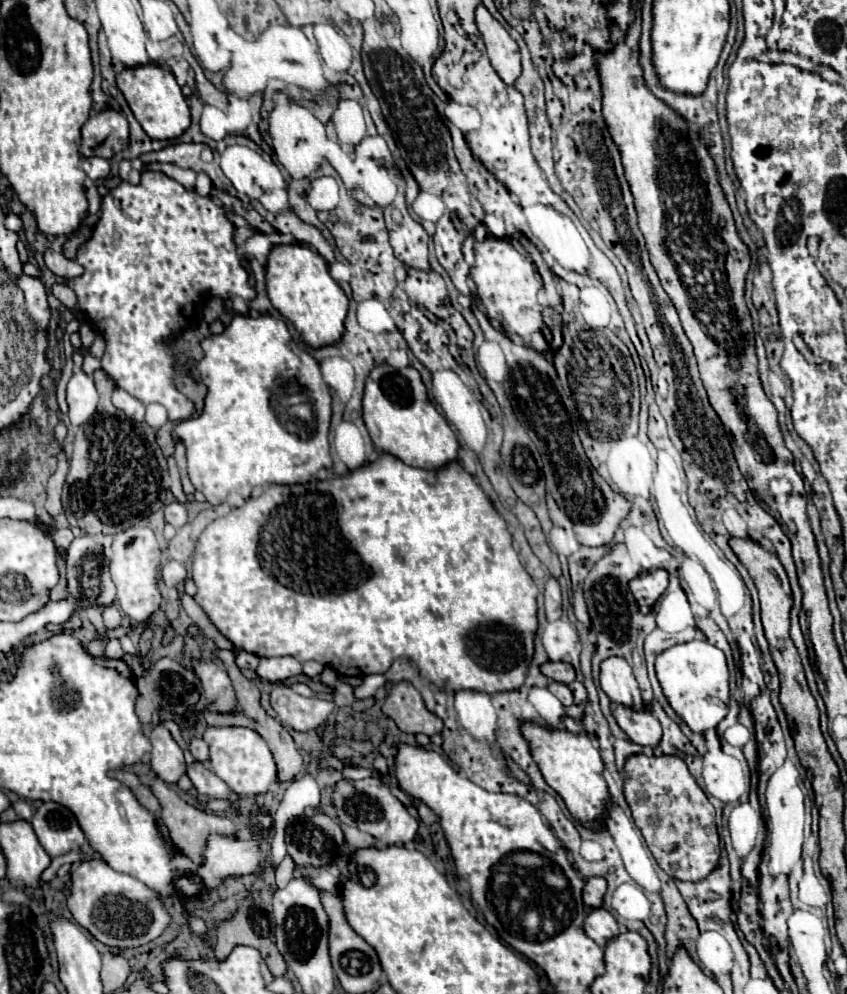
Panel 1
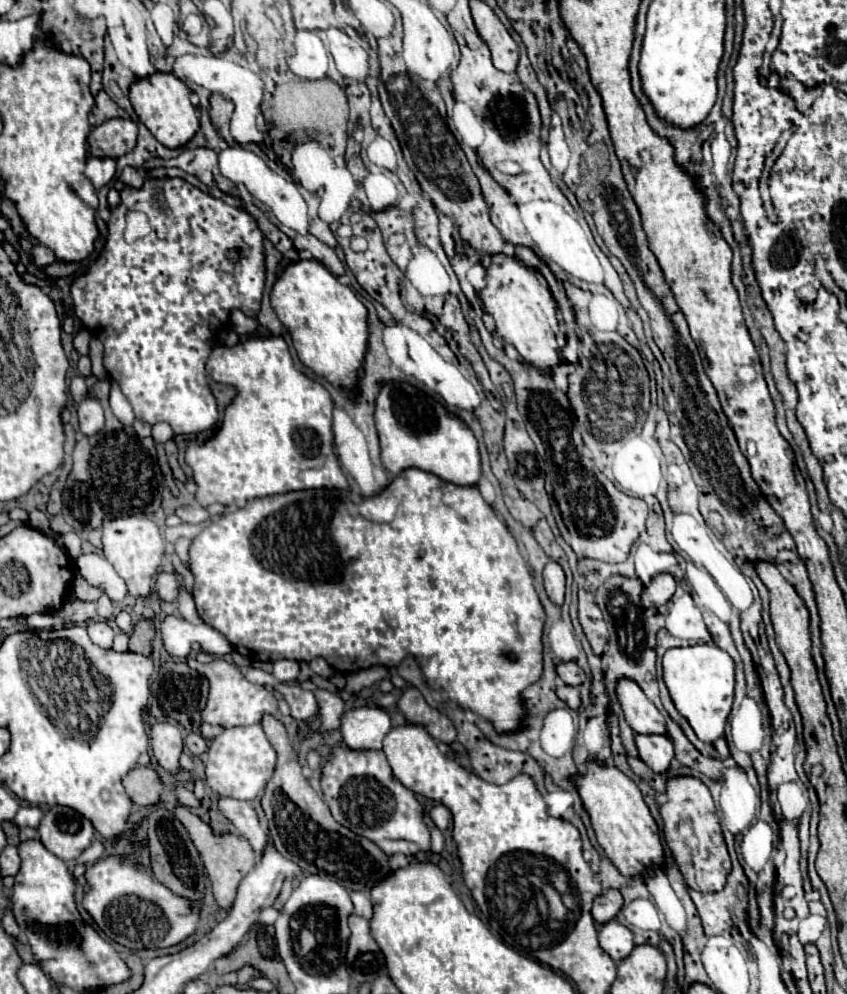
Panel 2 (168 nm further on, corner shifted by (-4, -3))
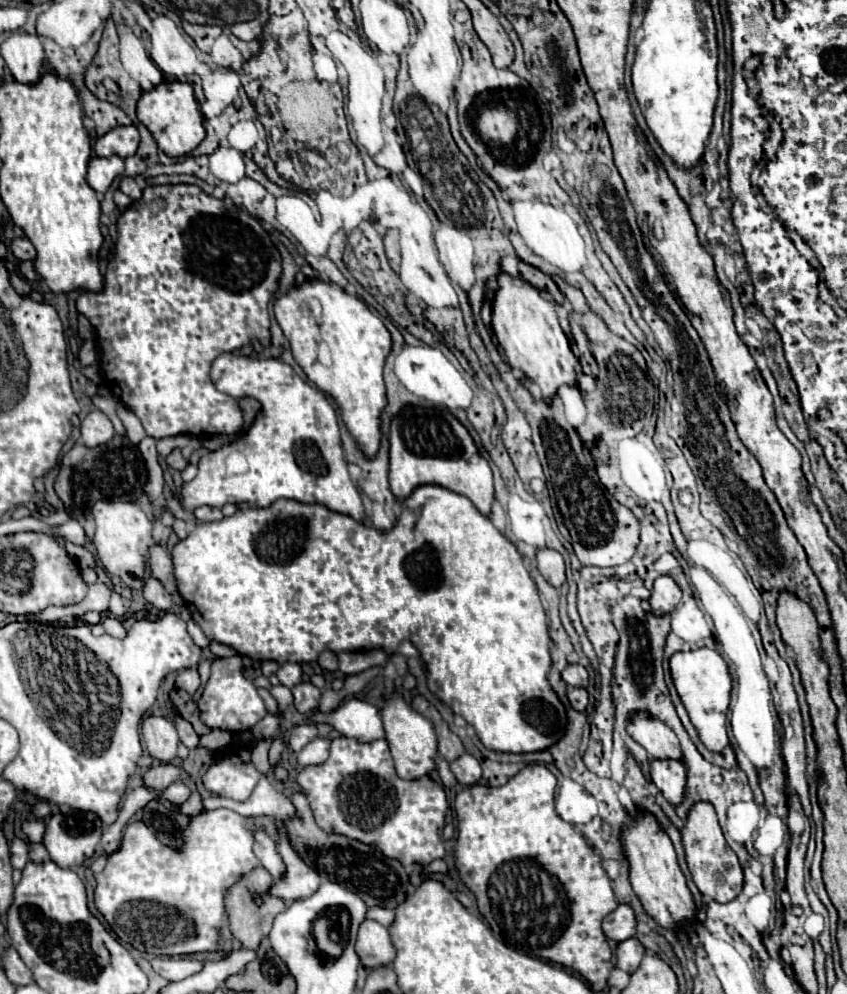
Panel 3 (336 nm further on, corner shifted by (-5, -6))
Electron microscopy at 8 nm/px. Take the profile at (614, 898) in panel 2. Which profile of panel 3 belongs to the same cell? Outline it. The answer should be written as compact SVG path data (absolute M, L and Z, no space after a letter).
M619 903L615 911L611 911L605 919L603 919L603 933L611 939L611 941L625 941L629 937L635 935L635 915L633 909L625 903Z

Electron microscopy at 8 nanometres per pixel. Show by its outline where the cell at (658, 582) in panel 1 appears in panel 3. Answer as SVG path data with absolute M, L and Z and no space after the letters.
M661 575L655 579L655 585L649 597L649 605L655 615L671 613L673 607L679 603L679 599L681 599L681 589L671 577Z

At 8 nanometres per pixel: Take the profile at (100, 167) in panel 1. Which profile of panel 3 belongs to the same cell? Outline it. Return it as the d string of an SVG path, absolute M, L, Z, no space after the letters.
M117 155L111 157L93 157L87 169L87 183L97 191L105 193L113 179L123 173L123 159Z

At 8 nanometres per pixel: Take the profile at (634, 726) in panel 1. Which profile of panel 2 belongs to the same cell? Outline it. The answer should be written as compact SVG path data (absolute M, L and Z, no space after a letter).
M636 736L636 746L640 752L640 758L652 768L656 774L664 774L672 760L674 760L674 748L668 736Z

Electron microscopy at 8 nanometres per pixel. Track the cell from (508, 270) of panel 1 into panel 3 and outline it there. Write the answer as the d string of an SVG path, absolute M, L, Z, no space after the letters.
M501 273L497 281L499 289L493 301L491 327L497 335L499 345L505 349L507 363L513 369L519 369L527 377L531 377L541 387L545 399L551 399L557 393L557 387L563 383L577 385L575 381L577 357L573 355L569 341L559 325L555 303L543 299L541 291L521 277Z

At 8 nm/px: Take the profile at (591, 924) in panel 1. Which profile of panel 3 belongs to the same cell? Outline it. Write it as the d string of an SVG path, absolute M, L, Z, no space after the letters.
M625 939L615 947L615 965L627 973L633 973L645 955L645 947L635 939Z

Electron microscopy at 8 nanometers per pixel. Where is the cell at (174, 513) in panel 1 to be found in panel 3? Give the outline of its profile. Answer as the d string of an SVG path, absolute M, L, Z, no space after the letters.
M199 507L193 511L193 515L197 517L197 521L219 521L223 517L223 513L215 507Z

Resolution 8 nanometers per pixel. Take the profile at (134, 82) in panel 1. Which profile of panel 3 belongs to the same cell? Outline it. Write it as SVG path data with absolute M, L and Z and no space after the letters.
M161 83L153 87L151 91L143 91L141 99L137 101L137 117L145 127L149 127L153 139L157 139L157 145L165 155L187 155L193 151L205 137L203 129L203 115L199 111L197 99L193 95L193 87L189 83Z

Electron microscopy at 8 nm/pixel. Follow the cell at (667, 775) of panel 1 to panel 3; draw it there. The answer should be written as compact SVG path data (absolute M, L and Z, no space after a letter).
M697 801L687 813L685 825L681 829L681 839L683 839L683 849L685 849L685 859L687 867L691 871L691 877L697 885L697 889L705 895L711 897L717 903L727 903L735 899L743 887L743 871L737 861L737 855L733 849L727 845L715 809L707 801Z

